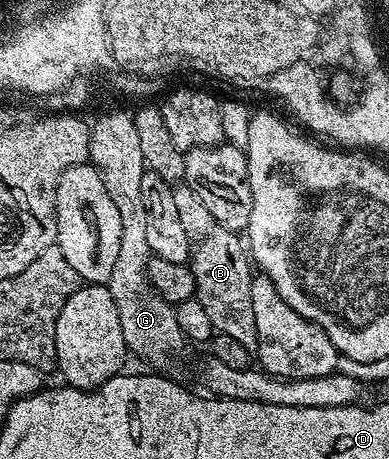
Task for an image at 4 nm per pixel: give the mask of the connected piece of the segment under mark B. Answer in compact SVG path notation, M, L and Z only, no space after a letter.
M217 226L211 234L192 245L188 266L197 287L195 298L203 302L203 310L207 310L214 329L236 338L251 350L256 349L255 310L251 306L251 282L255 268L246 241L238 233Z

